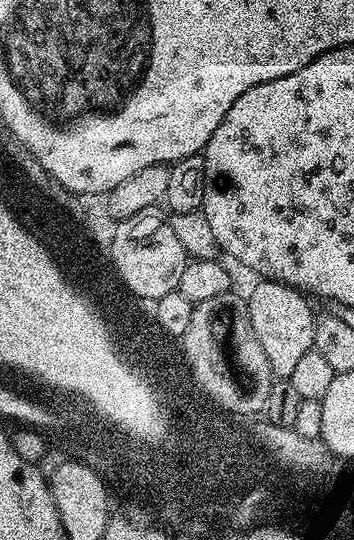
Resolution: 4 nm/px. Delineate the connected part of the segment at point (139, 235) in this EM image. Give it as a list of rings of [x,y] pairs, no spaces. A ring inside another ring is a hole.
[[[158,207],[121,218],[114,225],[110,257],[128,292],[154,300],[177,290],[180,275],[184,275],[188,260],[188,254],[184,251],[180,239],[176,239],[176,234],[172,232],[167,214]]]

